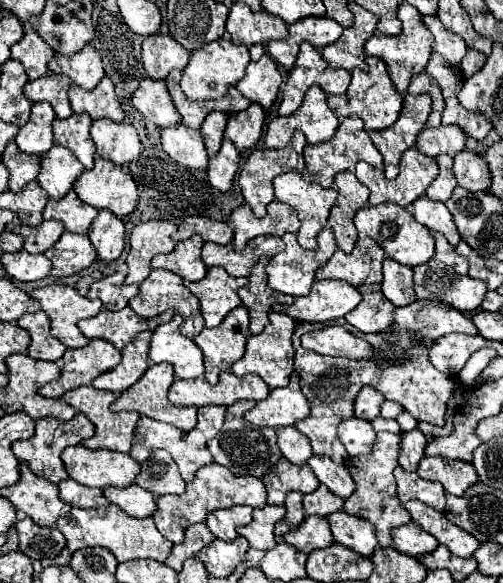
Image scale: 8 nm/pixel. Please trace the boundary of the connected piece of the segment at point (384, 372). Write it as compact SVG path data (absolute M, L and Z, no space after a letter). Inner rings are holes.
M298 323L294 331L294 371L300 375L300 385L302 391L310 403L310 415L304 421L296 423L296 429L304 433L310 439L312 451L316 455L328 455L334 463L344 465L348 461L348 453L344 451L344 445L340 443L336 429L340 421L350 419L354 415L354 403L356 395L360 393L360 387L376 387L388 401L400 403L416 421L424 421L436 427L444 427L444 413L446 413L446 403L454 397L456 381L432 367L430 363L430 349L428 351L412 351L408 355L408 361L404 365L392 365L392 367L380 367L376 359L346 359L346 357L324 357L314 351L306 351L300 345L300 337L308 331L314 331L322 325L312 325L312 323Z

